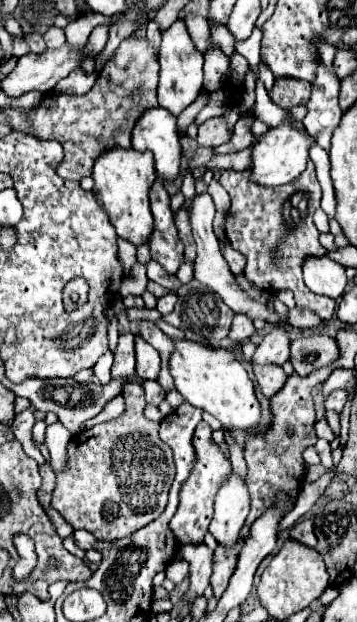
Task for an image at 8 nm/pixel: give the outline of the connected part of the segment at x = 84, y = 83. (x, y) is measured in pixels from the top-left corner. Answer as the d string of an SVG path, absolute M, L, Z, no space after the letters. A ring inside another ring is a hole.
M79 67L79 69L75 69L75 73L71 73L71 77L65 77L63 81L59 81L59 85L53 91L55 93L69 93L69 95L83 95L93 87L95 79L97 79L97 71L87 75Z

